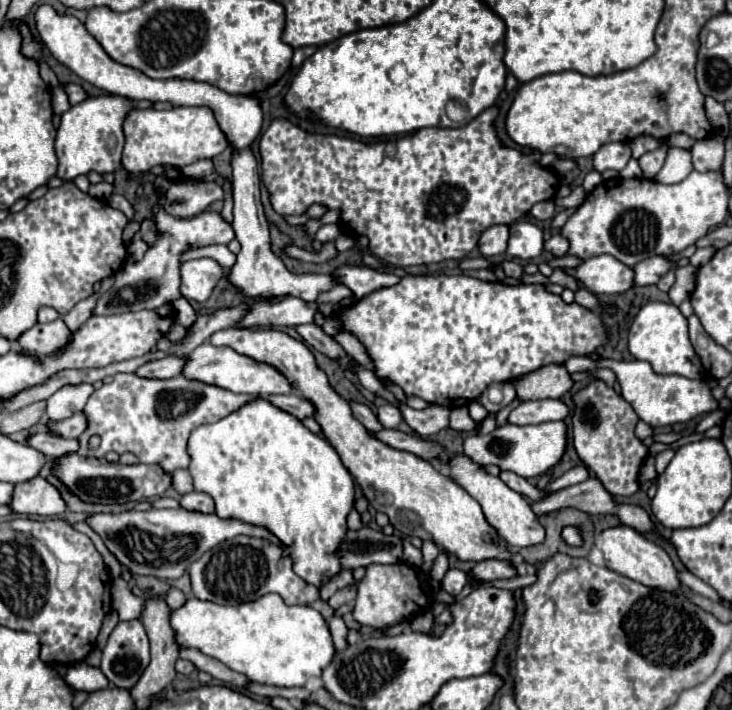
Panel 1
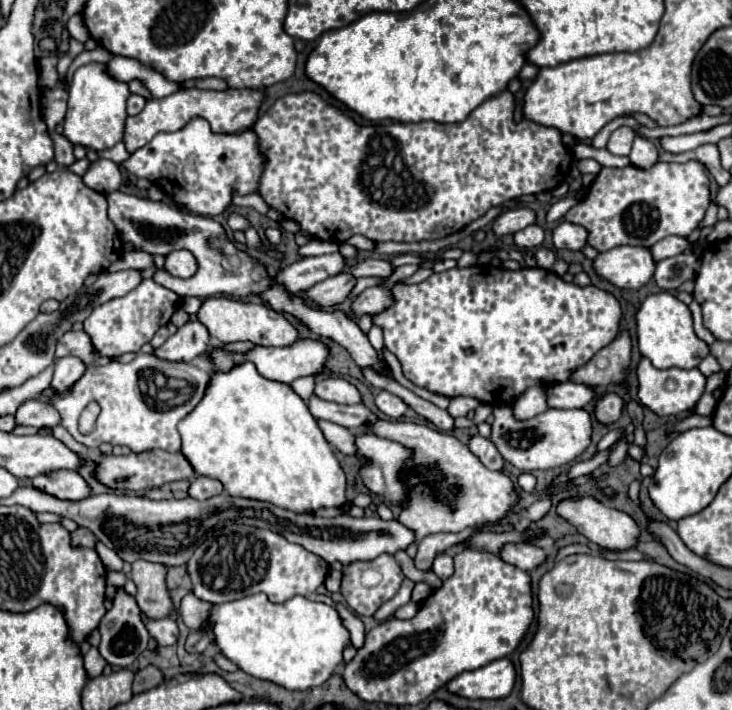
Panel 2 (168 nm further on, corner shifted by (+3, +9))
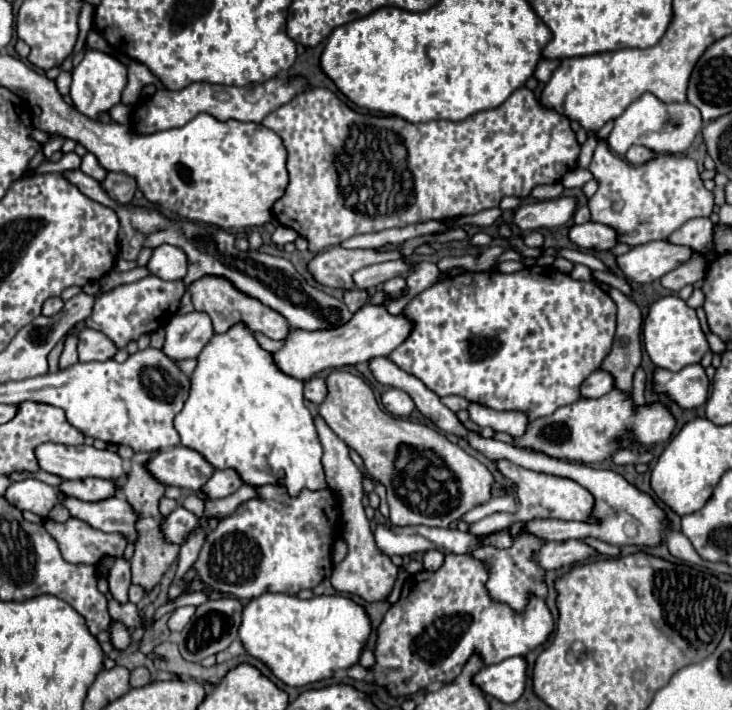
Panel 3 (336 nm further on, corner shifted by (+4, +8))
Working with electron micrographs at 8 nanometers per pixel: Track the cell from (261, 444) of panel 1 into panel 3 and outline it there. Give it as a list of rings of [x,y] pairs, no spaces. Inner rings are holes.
[[[240,321],[234,323],[226,333],[212,335],[208,345],[198,355],[198,365],[190,375],[190,395],[184,403],[184,409],[176,415],[174,427],[180,433],[182,445],[202,453],[206,461],[214,465],[214,469],[236,469],[246,485],[258,487],[274,483],[282,469],[286,473],[284,485],[292,497],[298,495],[304,487],[312,491],[324,489],[328,485],[320,463],[322,447],[316,435],[314,417],[304,405],[302,389],[304,383],[282,373],[274,363],[272,353],[264,351],[256,341],[254,331],[250,331],[248,325]]]

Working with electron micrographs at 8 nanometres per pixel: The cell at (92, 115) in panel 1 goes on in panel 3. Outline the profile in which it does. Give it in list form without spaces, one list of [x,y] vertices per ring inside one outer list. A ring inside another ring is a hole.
[[[88,49],[84,59],[74,67],[70,97],[80,113],[90,119],[98,119],[98,113],[106,113],[110,107],[120,103],[120,95],[126,87],[126,67],[112,55],[96,49]]]

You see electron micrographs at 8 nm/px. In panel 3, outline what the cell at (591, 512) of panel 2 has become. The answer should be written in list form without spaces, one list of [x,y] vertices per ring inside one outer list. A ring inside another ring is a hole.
[[[498,461],[496,463],[498,471],[510,479],[516,485],[518,493],[518,511],[516,513],[494,513],[490,517],[484,517],[482,521],[476,521],[468,525],[468,533],[472,535],[486,535],[500,531],[508,527],[514,521],[534,521],[534,519],[564,519],[564,521],[594,521],[590,517],[590,509],[594,507],[594,497],[590,497],[590,491],[578,485],[572,479],[566,477],[556,477],[556,475],[546,475],[546,473],[536,473],[524,467],[514,465],[512,461]]]

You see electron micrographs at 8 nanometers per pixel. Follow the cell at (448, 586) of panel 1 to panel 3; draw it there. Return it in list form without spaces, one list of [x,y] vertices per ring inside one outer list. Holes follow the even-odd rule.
[[[434,549],[432,551],[426,551],[424,557],[422,557],[422,565],[424,565],[426,571],[438,569],[442,565],[442,561],[444,561],[444,555],[440,551],[434,551]]]

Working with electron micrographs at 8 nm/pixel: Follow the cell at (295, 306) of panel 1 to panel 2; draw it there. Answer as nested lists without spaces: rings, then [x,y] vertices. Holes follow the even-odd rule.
[[[341,272],[337,276],[331,276],[331,278],[315,284],[315,286],[311,286],[305,294],[315,306],[329,310],[329,308],[345,302],[353,284],[355,284],[355,278],[347,276],[347,272]]]

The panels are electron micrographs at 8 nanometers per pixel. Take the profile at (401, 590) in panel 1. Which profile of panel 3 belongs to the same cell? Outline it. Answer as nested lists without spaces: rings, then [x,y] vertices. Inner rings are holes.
[[[316,415],[314,417],[314,425],[316,425],[316,433],[322,445],[322,467],[324,467],[324,475],[326,475],[326,483],[328,487],[336,493],[336,499],[340,503],[342,509],[342,525],[344,525],[344,539],[348,543],[348,555],[344,557],[342,563],[338,563],[334,567],[332,573],[332,585],[334,589],[338,589],[340,593],[352,593],[352,595],[360,595],[366,601],[380,601],[386,599],[388,593],[394,587],[396,575],[398,575],[398,567],[390,561],[388,555],[384,555],[374,541],[372,529],[370,529],[370,521],[364,513],[364,505],[362,505],[362,473],[360,469],[352,463],[350,455],[348,455],[348,445],[336,437],[336,433],[326,425],[326,421]]]

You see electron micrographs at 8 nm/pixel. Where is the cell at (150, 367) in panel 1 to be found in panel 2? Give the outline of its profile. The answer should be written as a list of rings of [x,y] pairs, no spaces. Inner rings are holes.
[[[201,322],[183,324],[153,354],[167,362],[191,362],[209,348],[209,332]]]

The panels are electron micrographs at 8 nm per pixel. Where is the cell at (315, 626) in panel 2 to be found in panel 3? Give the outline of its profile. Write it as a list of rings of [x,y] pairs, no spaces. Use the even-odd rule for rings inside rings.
[[[264,593],[262,597],[248,601],[240,625],[240,641],[244,643],[246,651],[252,657],[264,661],[280,681],[292,687],[302,687],[308,683],[330,679],[336,671],[350,669],[352,665],[356,665],[362,649],[368,643],[370,633],[372,625],[366,609],[344,595],[318,595],[308,601],[302,601],[284,593]]]

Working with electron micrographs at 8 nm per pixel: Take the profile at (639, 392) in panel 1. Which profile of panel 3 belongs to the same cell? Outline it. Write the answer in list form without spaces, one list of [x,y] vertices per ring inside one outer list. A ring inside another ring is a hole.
[[[700,363],[688,365],[676,373],[666,369],[656,369],[654,385],[658,393],[666,393],[682,409],[694,409],[704,405],[710,389],[710,381]]]

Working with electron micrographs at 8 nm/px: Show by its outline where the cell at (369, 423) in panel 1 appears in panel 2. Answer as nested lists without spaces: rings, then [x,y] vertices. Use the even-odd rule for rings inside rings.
[[[323,378],[315,384],[315,394],[323,400],[337,402],[337,404],[361,404],[363,398],[359,390],[341,378]]]

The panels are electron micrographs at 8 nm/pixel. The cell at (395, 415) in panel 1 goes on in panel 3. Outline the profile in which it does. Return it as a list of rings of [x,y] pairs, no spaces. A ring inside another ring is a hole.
[[[388,389],[382,395],[382,405],[386,407],[386,411],[390,411],[396,417],[408,417],[416,407],[412,397],[402,389]]]

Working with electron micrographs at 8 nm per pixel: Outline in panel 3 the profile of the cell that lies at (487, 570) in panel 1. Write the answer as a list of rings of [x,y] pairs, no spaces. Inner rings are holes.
[[[548,541],[542,545],[542,549],[534,555],[538,565],[544,569],[558,569],[566,565],[576,565],[582,563],[590,557],[598,555],[598,551],[584,541]]]

